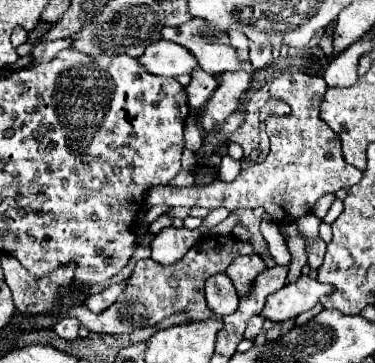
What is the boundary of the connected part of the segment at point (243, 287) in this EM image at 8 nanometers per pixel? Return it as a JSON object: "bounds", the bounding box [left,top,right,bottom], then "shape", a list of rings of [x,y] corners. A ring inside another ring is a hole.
{"bounds":[226,254,266,298],"shape":[[[252,254],[252,256],[240,256],[240,258],[236,258],[230,266],[228,266],[228,270],[226,270],[226,276],[234,282],[234,286],[236,286],[236,292],[238,292],[238,296],[242,298],[242,296],[250,296],[252,294],[252,284],[254,284],[254,280],[256,280],[256,276],[260,274],[260,272],[264,272],[266,270],[266,264],[264,264],[264,260],[258,256],[258,254]]]}

